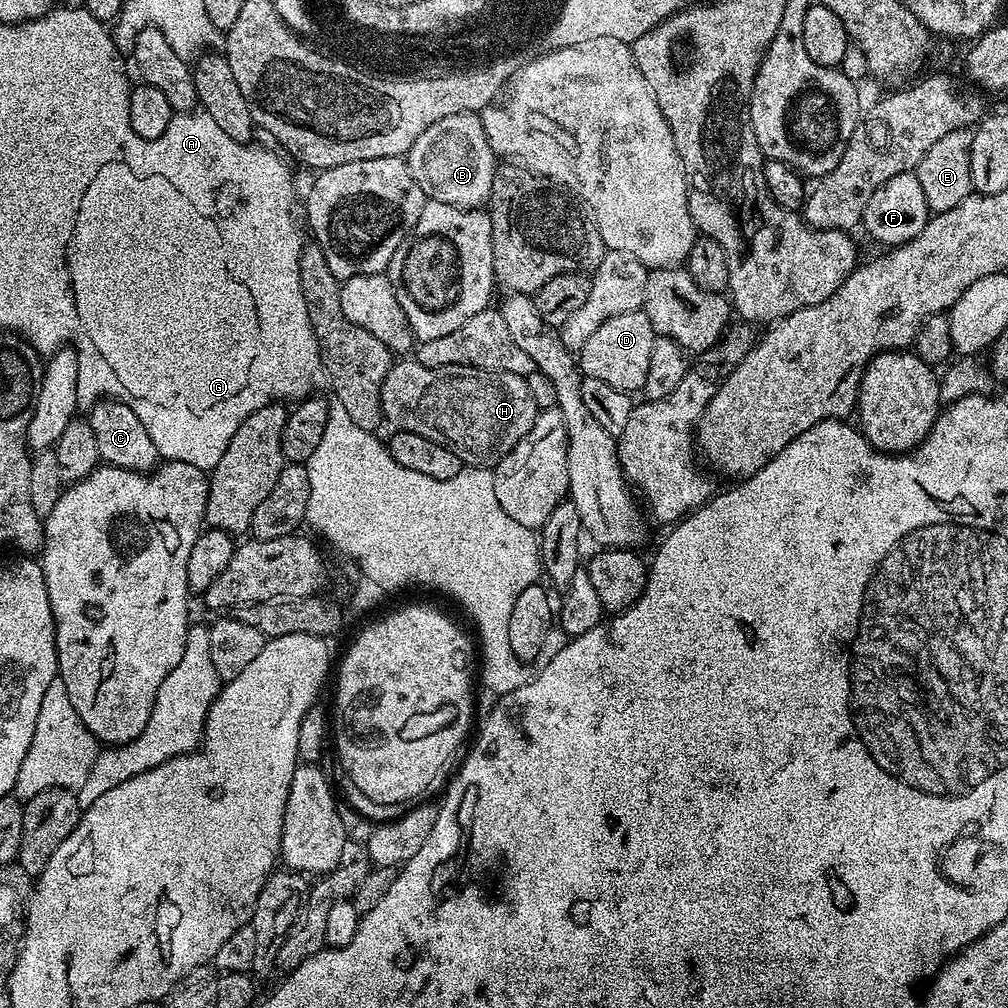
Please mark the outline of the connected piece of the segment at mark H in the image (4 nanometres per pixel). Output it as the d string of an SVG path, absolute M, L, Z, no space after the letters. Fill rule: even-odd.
M400 358L391 365L382 382L382 410L384 420L392 423L393 429L410 434L422 434L430 442L444 444L465 465L487 468L499 464L501 458L510 454L534 426L538 409L536 400L530 394L530 386L525 377L509 372L487 372L470 366L444 366L430 368L422 366L414 358Z

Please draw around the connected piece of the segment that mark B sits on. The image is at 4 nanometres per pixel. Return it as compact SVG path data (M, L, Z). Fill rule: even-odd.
M477 113L450 114L450 118L438 118L410 146L407 154L408 169L422 186L428 200L437 200L459 208L483 209L492 192L496 177L498 157L486 138L484 121Z

